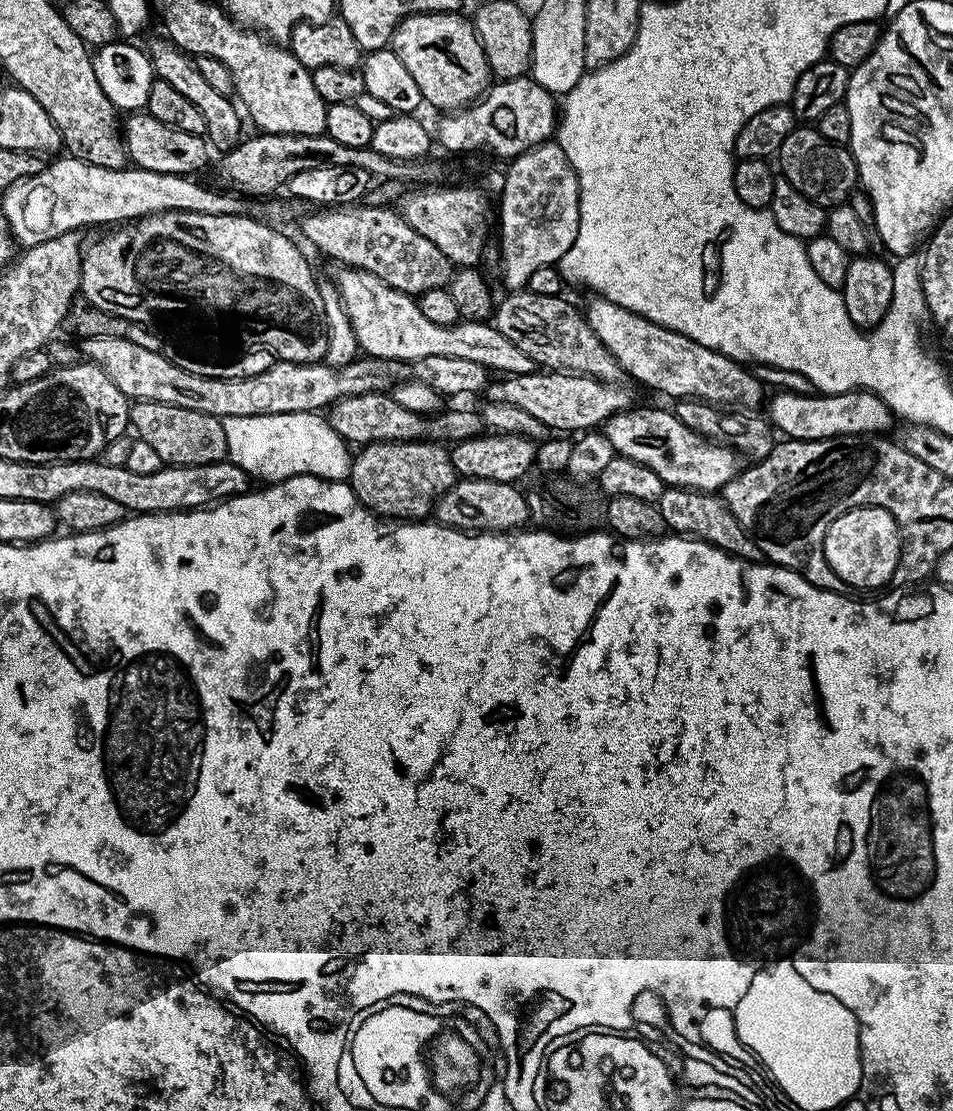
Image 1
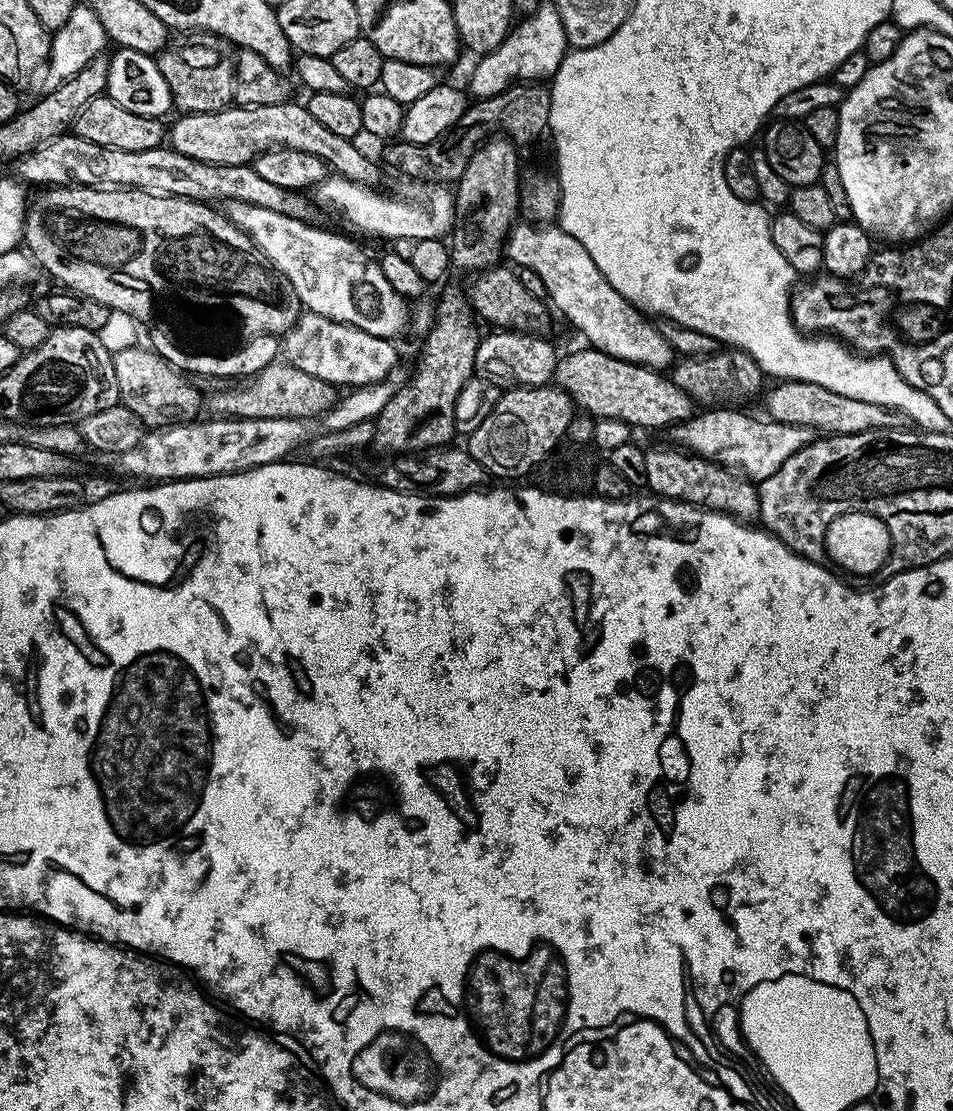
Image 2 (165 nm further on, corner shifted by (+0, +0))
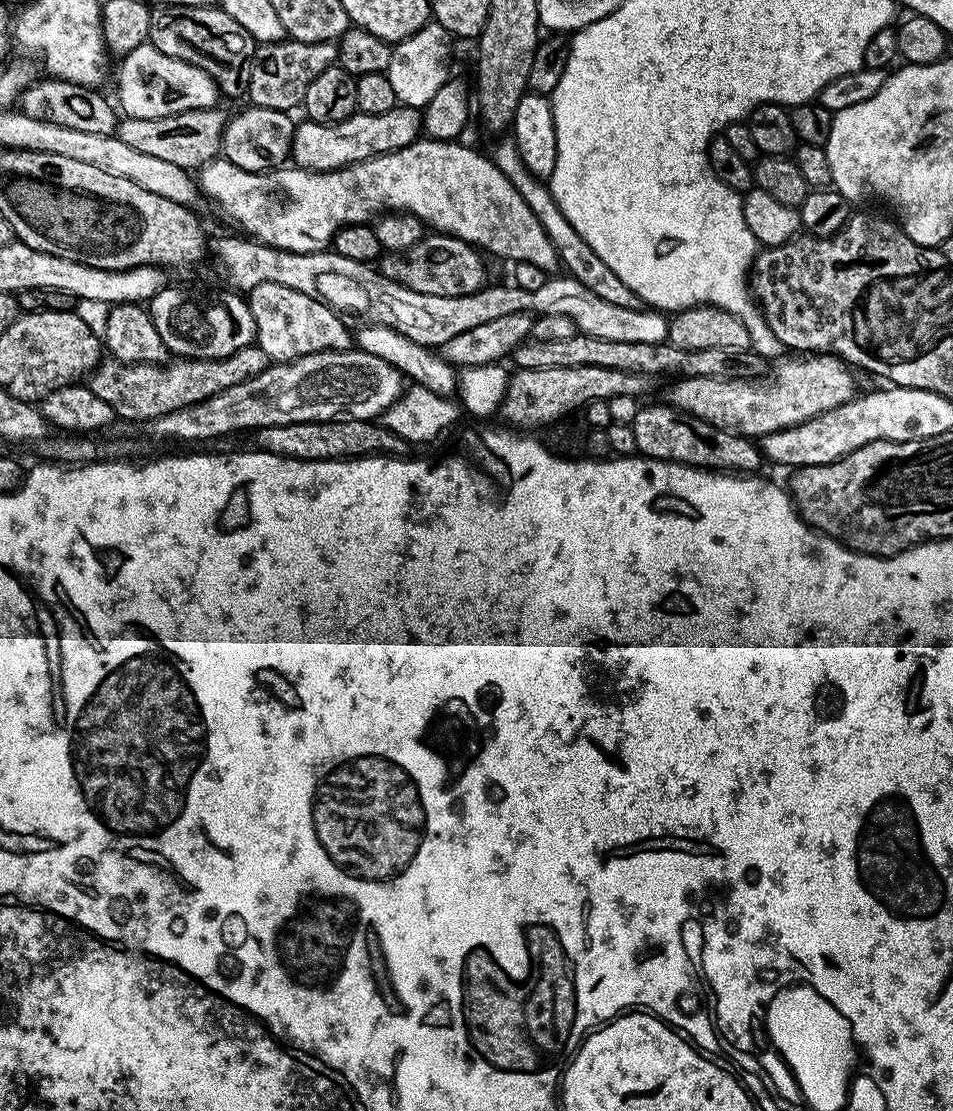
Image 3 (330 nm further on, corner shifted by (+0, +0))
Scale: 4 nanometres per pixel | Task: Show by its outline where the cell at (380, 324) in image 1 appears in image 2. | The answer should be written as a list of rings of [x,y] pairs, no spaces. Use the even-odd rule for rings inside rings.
[[[230,200],[226,208],[228,221],[254,241],[261,256],[286,284],[288,279],[291,295],[307,311],[386,340],[396,338],[404,324],[406,328],[405,297],[399,296],[394,286],[386,282],[379,263],[371,260],[351,240],[351,235],[327,232],[324,228],[306,224],[305,219],[266,210],[264,206],[254,206],[250,202]]]

